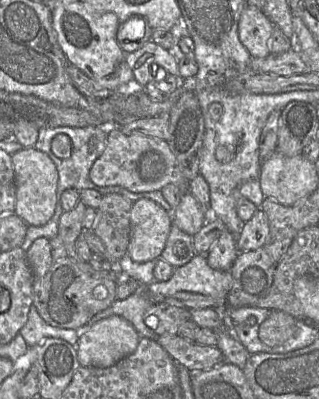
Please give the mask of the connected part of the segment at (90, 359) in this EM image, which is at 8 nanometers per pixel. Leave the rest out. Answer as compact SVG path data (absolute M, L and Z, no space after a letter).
M113 315L98 321L79 336L77 358L80 366L107 368L132 354L139 340L131 323Z

